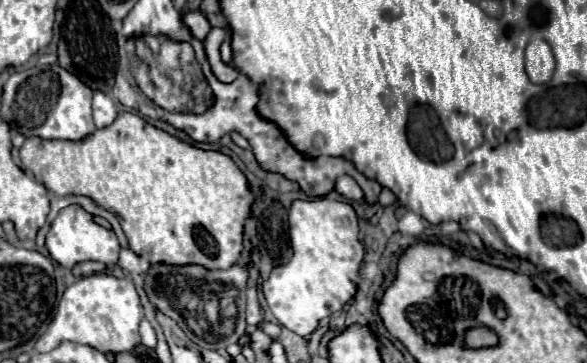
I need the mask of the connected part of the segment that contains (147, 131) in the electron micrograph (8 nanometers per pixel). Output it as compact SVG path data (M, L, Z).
M125 112L111 126L95 130L81 142L27 138L19 154L21 164L41 178L43 186L53 194L87 196L97 206L121 216L121 228L129 240L129 248L151 266L163 262L169 266L197 264L209 270L227 270L241 260L245 222L257 196L237 164L221 152L189 146L147 124L143 118Z

